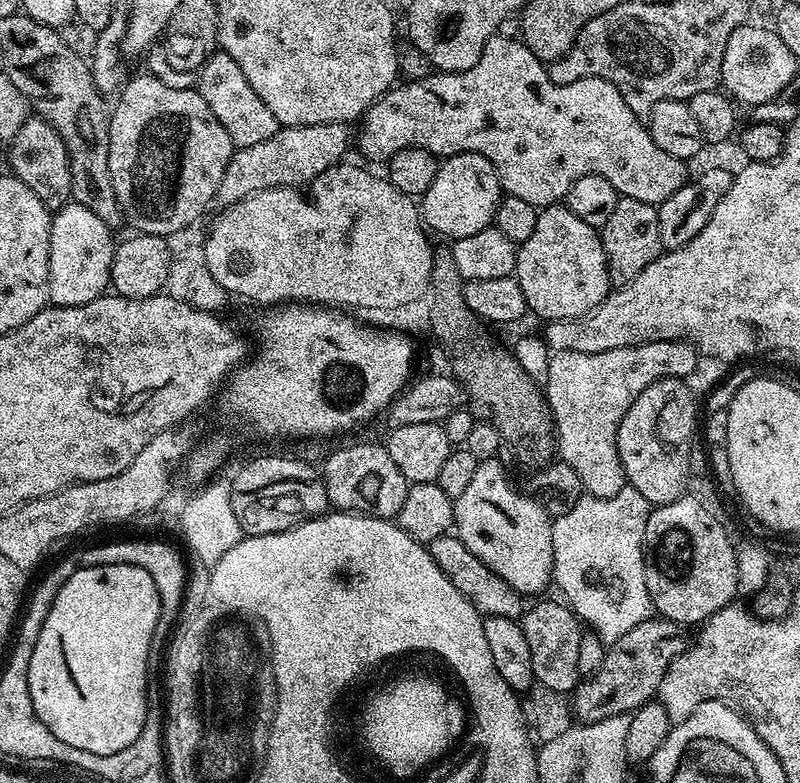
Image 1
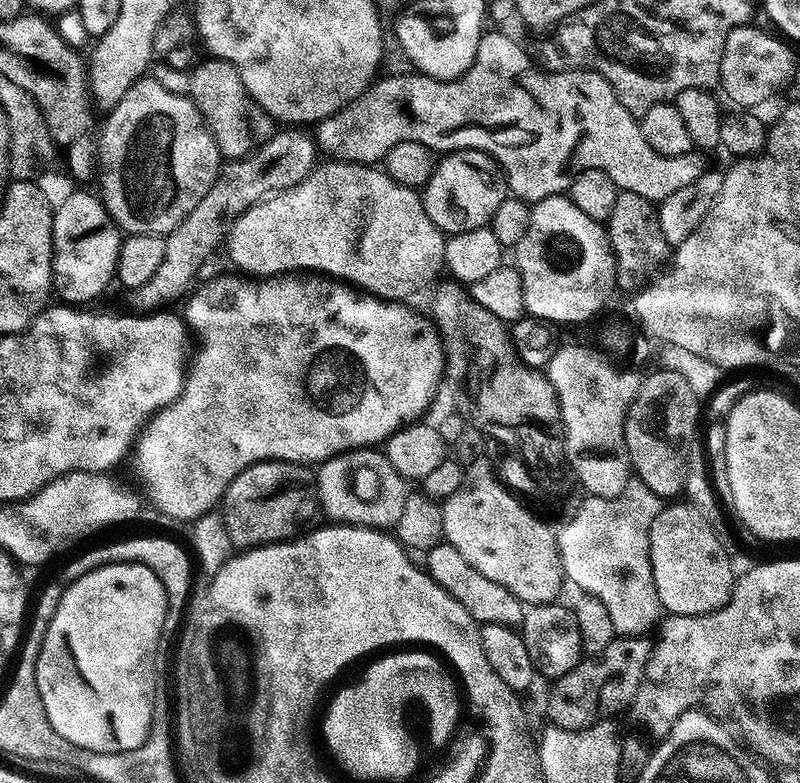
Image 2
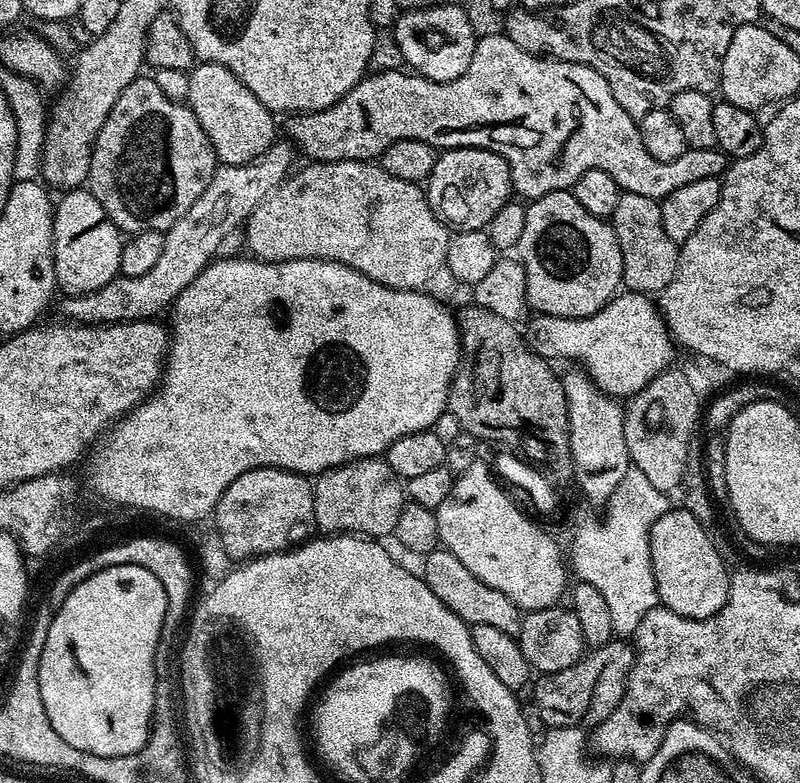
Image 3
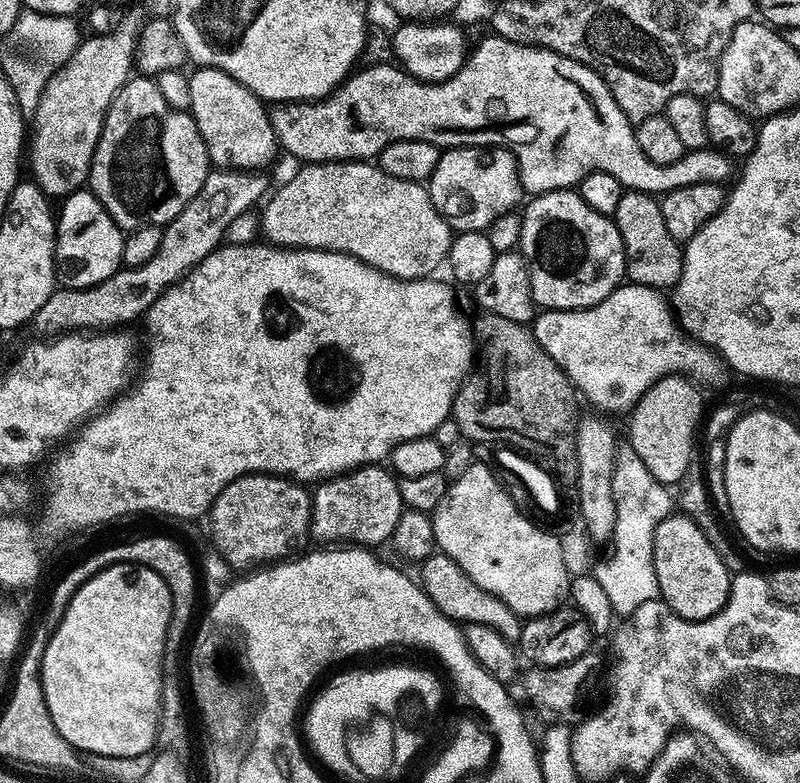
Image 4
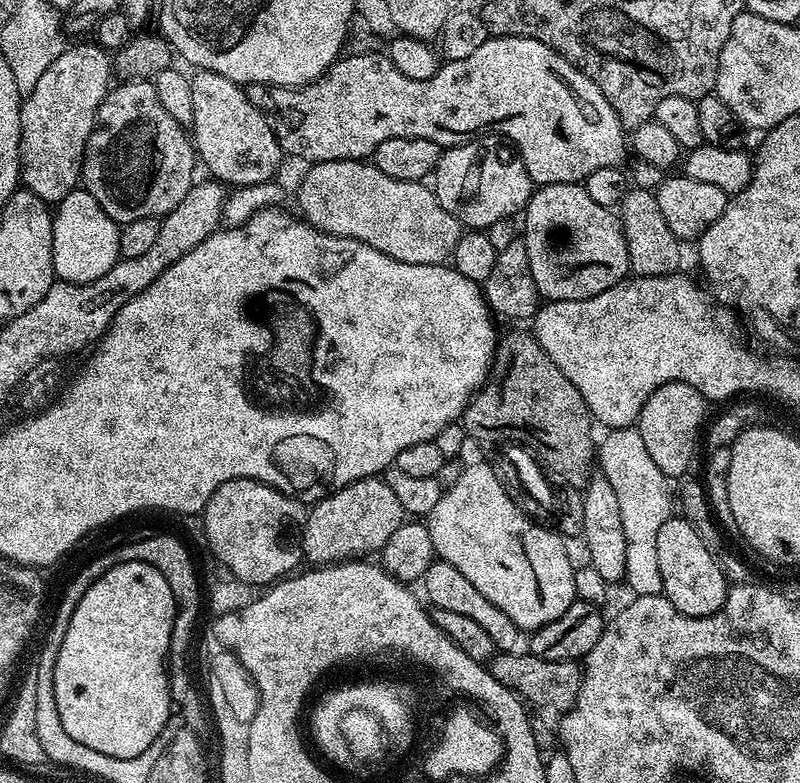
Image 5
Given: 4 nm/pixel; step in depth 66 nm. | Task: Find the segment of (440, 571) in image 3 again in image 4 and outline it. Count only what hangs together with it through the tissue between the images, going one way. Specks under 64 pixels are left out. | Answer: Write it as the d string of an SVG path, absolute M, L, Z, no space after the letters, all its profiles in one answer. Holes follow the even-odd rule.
M437 550L427 556L419 568L418 583L442 615L449 616L461 625L490 626L490 630L496 630L502 638L513 642L519 641L524 629L522 617L514 614L514 610L510 610L510 606L506 606L502 598L482 590L482 586L478 586L478 582L471 580L449 556Z

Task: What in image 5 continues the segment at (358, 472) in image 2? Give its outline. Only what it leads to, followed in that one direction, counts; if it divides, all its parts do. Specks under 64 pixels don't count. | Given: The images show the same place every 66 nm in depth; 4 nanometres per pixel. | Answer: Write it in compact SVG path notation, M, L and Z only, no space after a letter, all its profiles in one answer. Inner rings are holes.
M367 476L344 488L335 489L313 504L316 505L307 513L298 539L303 559L307 563L309 560L312 566L371 557L368 555L379 553L386 546L390 534L394 534L394 530L398 530L398 526L406 520L402 502L398 502L394 490L390 490L380 476Z

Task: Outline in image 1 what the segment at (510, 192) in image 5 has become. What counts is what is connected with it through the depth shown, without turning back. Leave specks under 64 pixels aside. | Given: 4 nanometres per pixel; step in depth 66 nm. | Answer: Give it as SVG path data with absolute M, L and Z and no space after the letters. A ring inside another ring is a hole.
M460 152L456 156L447 157L441 163L438 174L434 174L434 182L430 182L430 190L426 190L423 196L419 197L418 207L423 223L433 233L441 232L442 235L448 236L447 238L461 240L466 238L466 234L478 234L478 230L491 225L501 195L500 179L489 160L477 152Z

